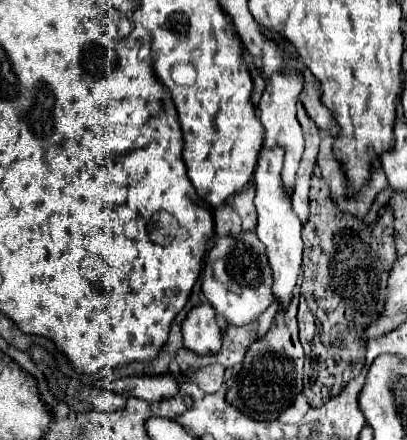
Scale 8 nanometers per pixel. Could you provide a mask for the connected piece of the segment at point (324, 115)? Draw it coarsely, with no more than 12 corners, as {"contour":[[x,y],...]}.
{"contour":[[297,67],[305,91],[301,103],[319,129],[335,127],[331,111],[321,103],[319,83],[309,69]]}

